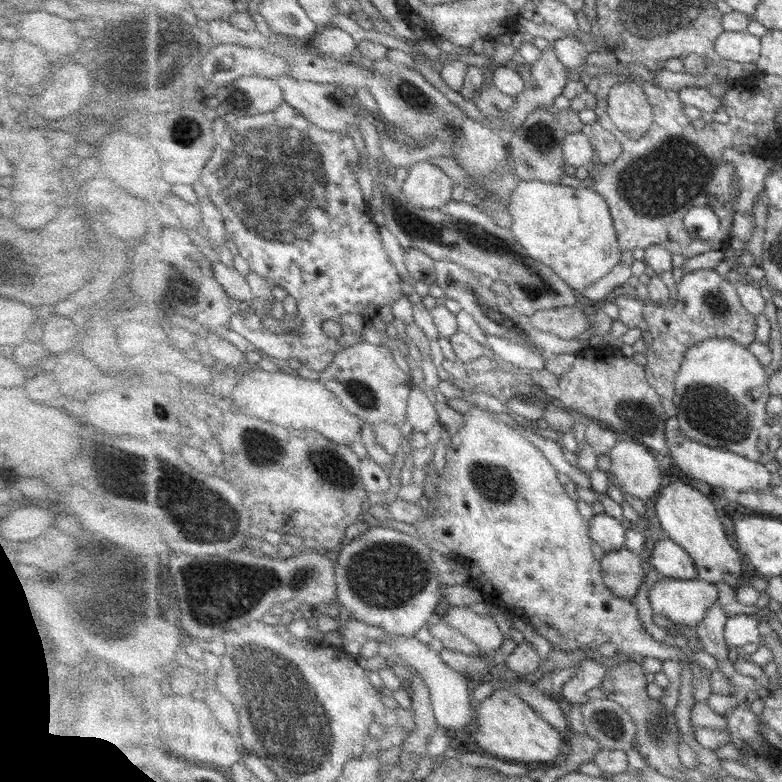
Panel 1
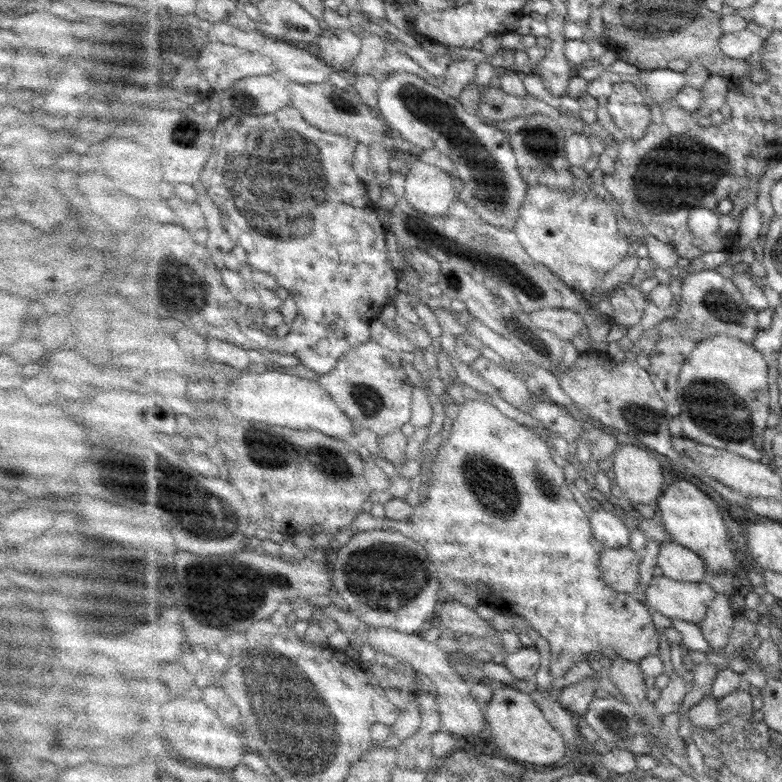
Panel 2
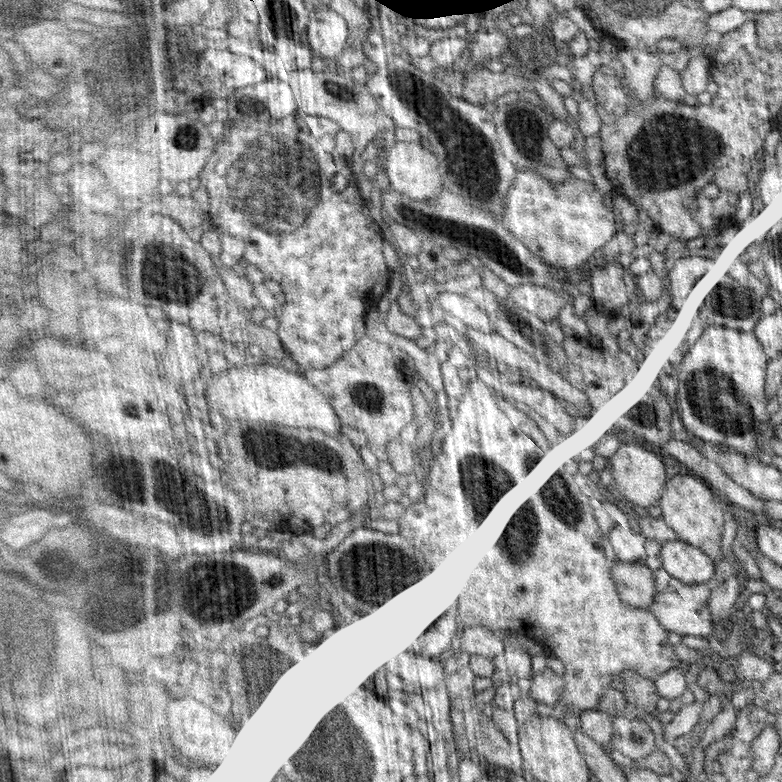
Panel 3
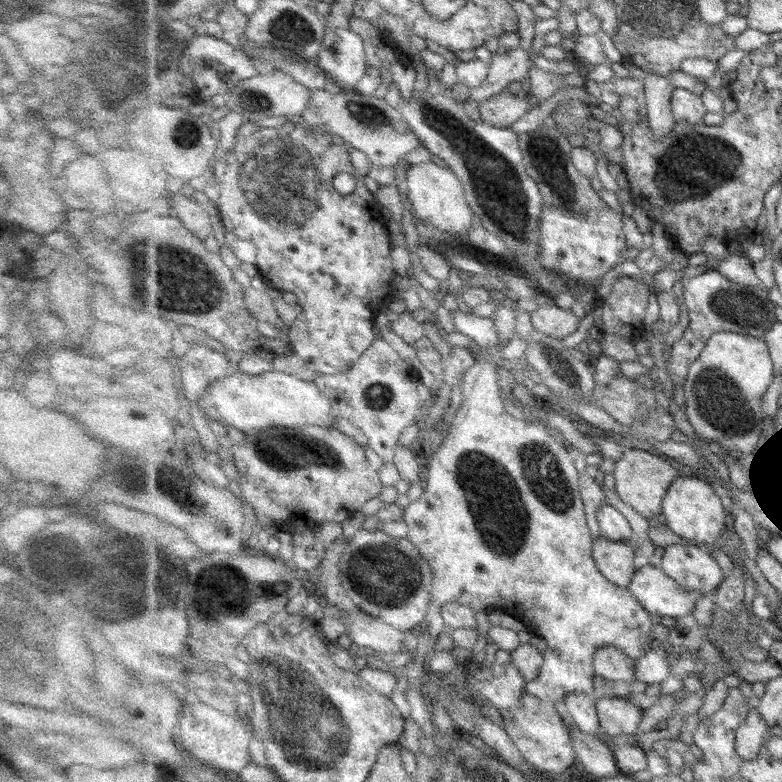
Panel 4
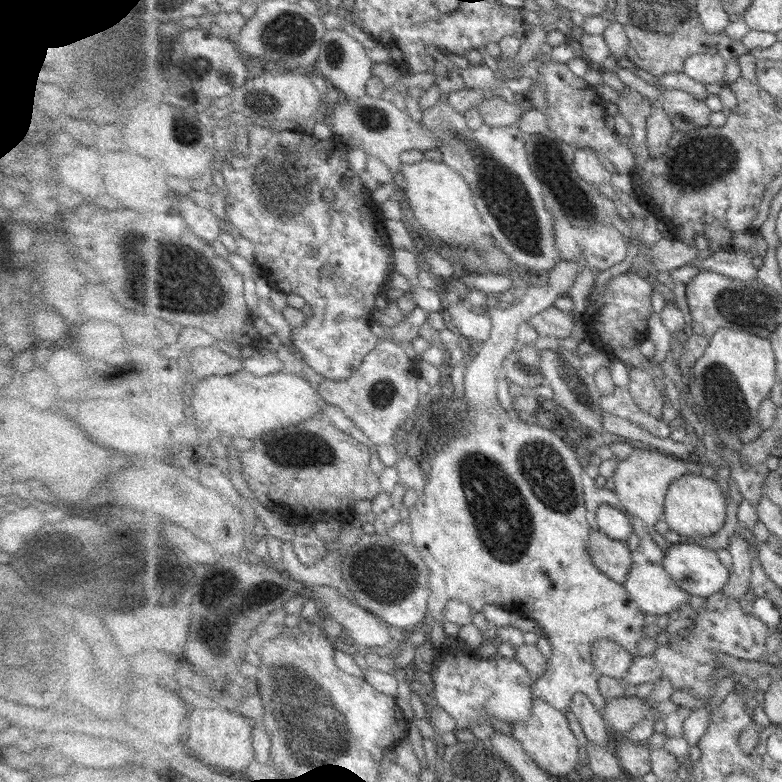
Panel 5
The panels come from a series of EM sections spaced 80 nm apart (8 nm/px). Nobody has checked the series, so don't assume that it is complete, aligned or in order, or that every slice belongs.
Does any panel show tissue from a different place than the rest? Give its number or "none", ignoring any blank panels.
none

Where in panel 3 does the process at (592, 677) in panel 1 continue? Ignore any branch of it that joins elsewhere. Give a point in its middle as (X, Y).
(599, 726)

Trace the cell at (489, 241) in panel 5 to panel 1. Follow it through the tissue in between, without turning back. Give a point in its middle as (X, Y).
(428, 187)

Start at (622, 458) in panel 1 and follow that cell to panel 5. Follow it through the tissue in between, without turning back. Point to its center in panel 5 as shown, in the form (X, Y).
(643, 482)

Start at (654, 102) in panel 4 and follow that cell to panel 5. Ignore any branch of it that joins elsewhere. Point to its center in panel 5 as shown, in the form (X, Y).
(660, 129)

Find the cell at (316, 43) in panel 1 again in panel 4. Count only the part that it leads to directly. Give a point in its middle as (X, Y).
(343, 58)

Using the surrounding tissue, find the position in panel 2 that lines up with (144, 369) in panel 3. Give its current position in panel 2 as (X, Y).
(157, 378)

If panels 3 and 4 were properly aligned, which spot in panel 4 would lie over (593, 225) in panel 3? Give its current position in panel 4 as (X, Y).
(610, 245)

